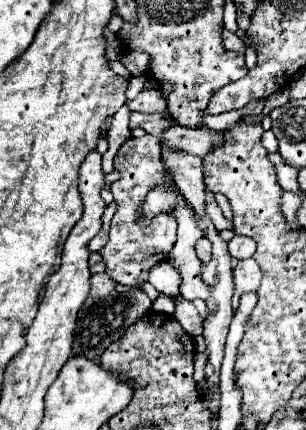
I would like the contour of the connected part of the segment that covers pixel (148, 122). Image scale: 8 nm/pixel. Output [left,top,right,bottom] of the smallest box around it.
[129,112,173,136]

